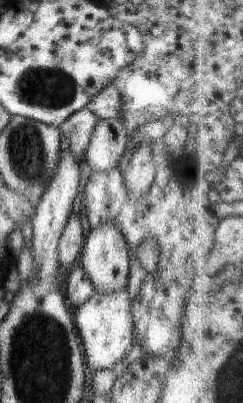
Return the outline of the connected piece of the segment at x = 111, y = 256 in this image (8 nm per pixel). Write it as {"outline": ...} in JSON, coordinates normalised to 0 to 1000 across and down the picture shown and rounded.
{"outline":[[[465,548],[370,568],[333,613],[329,663],[358,680],[391,727],[469,727],[519,715],[531,670],[531,623],[510,586],[477,568]]]}

